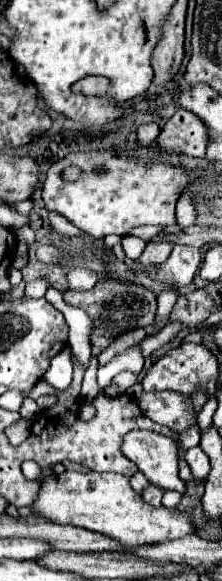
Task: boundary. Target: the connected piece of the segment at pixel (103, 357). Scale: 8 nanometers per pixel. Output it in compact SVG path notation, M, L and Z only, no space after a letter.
M137 328L137 330L133 330L133 332L127 332L127 334L119 336L103 354L99 354L99 366L109 364L117 354L125 352L125 350L131 348L131 346L137 346L143 338L145 338L145 330L143 330L143 328Z

